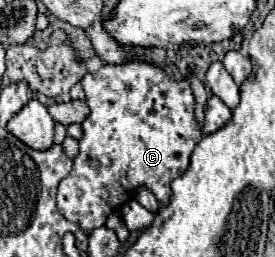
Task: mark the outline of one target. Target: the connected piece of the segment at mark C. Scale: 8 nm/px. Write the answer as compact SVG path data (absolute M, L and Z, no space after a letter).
M143 62L121 66L105 64L95 74L85 74L81 84L87 94L85 102L91 108L91 114L81 124L85 136L79 140L79 156L73 160L73 172L59 184L57 206L67 220L79 224L85 232L103 226L107 216L121 206L121 198L125 198L127 194L131 196L139 186L151 188L159 204L165 206L171 196L169 184L175 180L175 172L179 172L181 176L189 168L191 152L203 138L203 132L213 134L231 120L231 110L217 96L211 96L205 106L205 122L201 128L195 118L195 100L189 82L173 82L161 68Z

